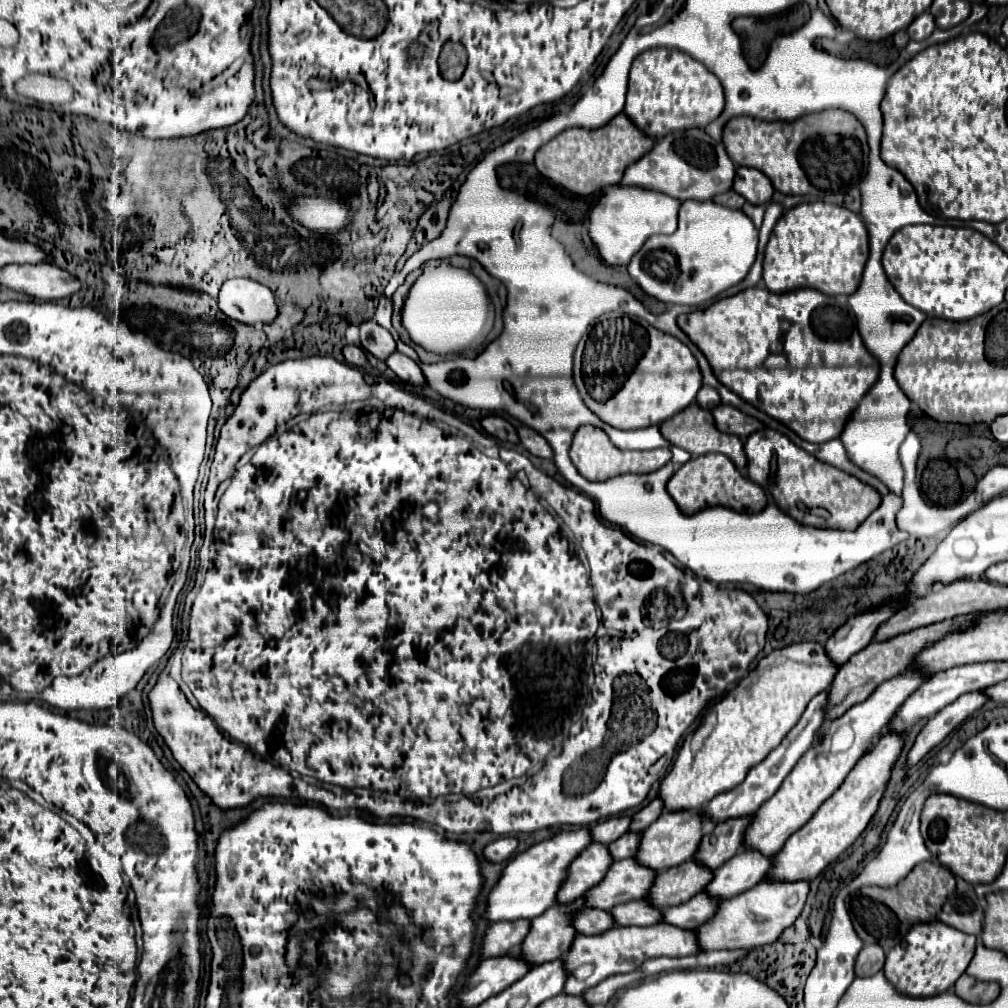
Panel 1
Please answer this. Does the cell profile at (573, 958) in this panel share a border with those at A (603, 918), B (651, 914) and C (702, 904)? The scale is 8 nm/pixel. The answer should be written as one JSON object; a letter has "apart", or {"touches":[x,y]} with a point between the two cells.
{"A":{"touches":[596,933]},"B":{"touches":[636,925]},"C":{"touches":[676,927]}}

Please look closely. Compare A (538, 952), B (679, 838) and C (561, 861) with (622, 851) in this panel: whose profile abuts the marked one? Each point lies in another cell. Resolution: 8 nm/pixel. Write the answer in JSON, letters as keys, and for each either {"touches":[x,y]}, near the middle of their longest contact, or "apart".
{"A":"apart","B":{"touches":[638,845]},"C":"apart"}

